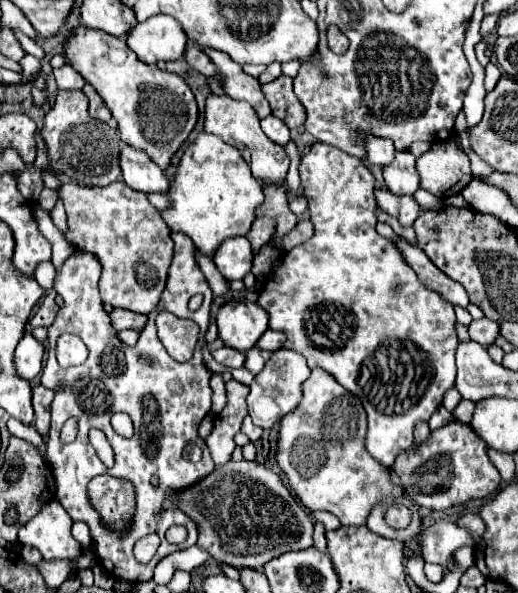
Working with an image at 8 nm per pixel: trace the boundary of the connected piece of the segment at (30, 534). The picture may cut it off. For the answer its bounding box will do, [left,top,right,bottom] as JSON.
[19,499,81,561]

